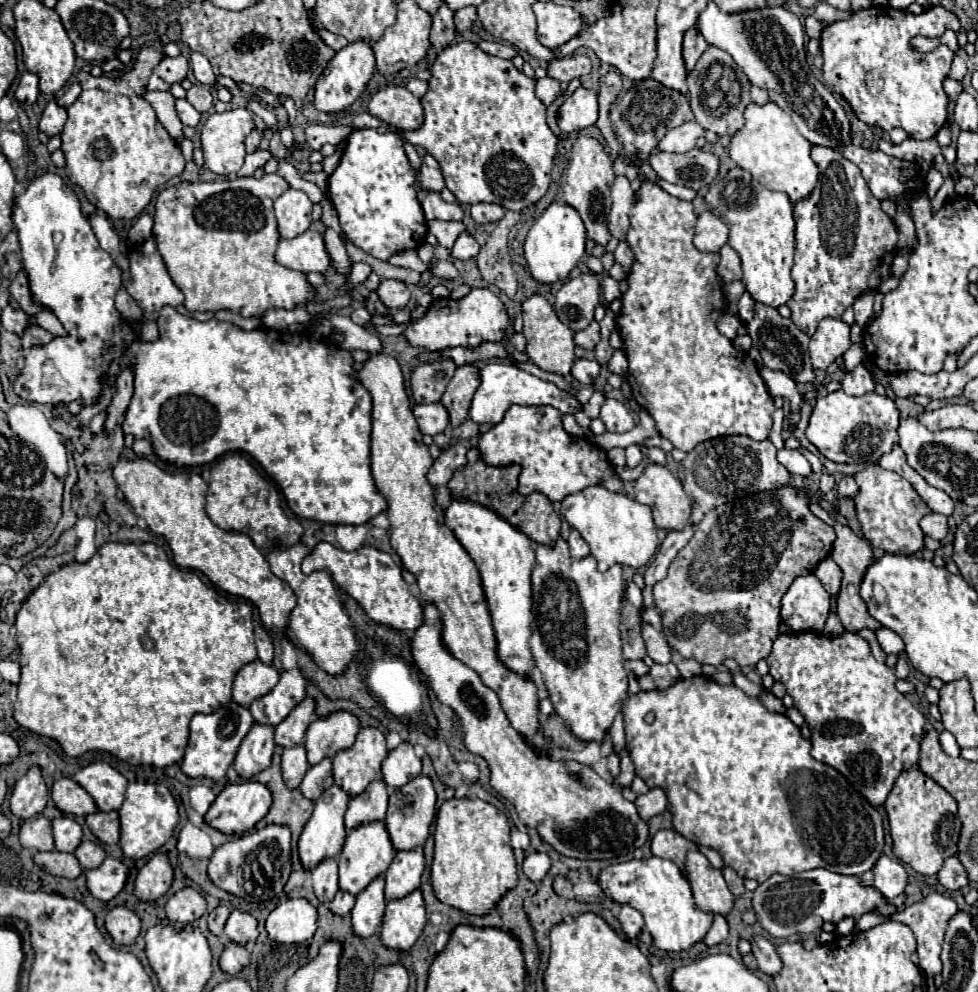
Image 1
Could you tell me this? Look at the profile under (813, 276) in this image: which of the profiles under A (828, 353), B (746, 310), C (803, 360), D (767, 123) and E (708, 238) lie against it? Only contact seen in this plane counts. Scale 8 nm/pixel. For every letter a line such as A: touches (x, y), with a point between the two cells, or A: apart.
A: touches (821, 320)
B: apart
C: touches (799, 328)
D: touches (817, 175)
E: apart

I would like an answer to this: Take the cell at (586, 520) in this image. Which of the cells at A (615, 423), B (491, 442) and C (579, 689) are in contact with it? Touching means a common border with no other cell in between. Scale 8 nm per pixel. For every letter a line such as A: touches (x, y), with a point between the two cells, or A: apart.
A: apart
B: touches (590, 486)
C: touches (608, 568)

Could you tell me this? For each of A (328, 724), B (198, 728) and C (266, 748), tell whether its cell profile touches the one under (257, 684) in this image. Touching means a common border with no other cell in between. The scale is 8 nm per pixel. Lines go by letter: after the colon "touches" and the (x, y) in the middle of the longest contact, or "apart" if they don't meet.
A: apart
B: touches (240, 704)
C: apart

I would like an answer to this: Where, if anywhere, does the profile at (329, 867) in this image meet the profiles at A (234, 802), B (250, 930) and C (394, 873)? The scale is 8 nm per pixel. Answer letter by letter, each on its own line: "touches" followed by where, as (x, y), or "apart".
A: apart
B: apart
C: apart

